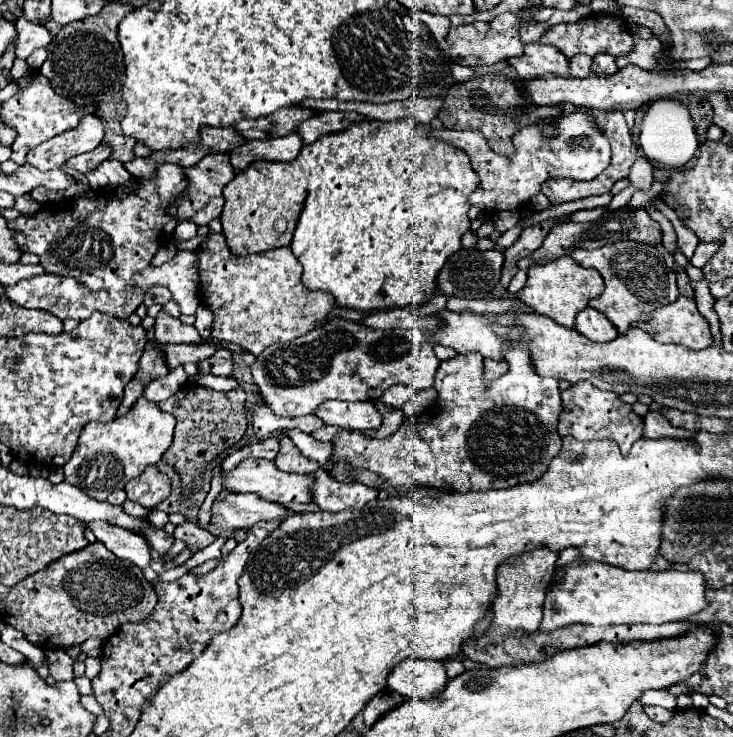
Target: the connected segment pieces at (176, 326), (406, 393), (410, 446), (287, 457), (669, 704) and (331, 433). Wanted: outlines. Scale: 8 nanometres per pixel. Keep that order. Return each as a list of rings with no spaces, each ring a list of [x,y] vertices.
[[[163,309],[155,317],[155,341],[157,343],[201,343],[203,339],[195,331],[195,327],[183,325],[179,319],[167,315]]]
[[[395,385],[395,387],[389,387],[385,391],[385,395],[381,397],[381,401],[385,405],[391,405],[391,407],[403,407],[411,397],[413,397],[411,387],[407,387],[407,385]]]
[[[492,323],[490,326],[498,335],[507,334],[511,337],[509,341],[503,344],[503,355],[507,357],[507,363],[509,363],[509,371],[507,371],[503,377],[499,377],[499,379],[493,381],[489,387],[485,387],[485,385],[483,385],[483,357],[481,357],[479,353],[461,353],[461,355],[455,355],[455,357],[449,359],[449,361],[441,361],[441,365],[439,365],[439,369],[437,369],[437,375],[435,375],[435,385],[433,385],[433,387],[437,389],[437,393],[439,393],[439,399],[437,399],[437,409],[439,409],[439,411],[435,411],[435,415],[431,417],[431,421],[429,421],[429,423],[417,423],[417,429],[415,429],[413,433],[409,433],[409,431],[407,431],[407,419],[405,419],[405,421],[401,423],[401,427],[399,427],[391,437],[387,437],[387,439],[367,439],[367,437],[363,437],[363,433],[359,433],[359,431],[343,431],[343,433],[333,441],[335,457],[331,459],[331,465],[329,465],[331,475],[337,477],[339,481],[353,481],[353,479],[349,479],[345,473],[349,473],[349,467],[357,467],[357,469],[369,469],[369,471],[381,475],[383,479],[387,479],[387,483],[391,483],[391,487],[397,487],[397,489],[409,489],[409,487],[413,487],[415,483],[419,483],[419,485],[425,485],[425,487],[433,487],[433,489],[441,489],[441,491],[455,491],[455,493],[505,489],[505,487],[513,487],[513,485],[519,485],[519,483],[531,483],[531,481],[539,479],[539,477],[547,471],[551,459],[553,459],[553,457],[559,453],[559,449],[561,449],[561,437],[557,435],[557,417],[559,417],[559,413],[561,413],[561,397],[559,397],[561,391],[559,391],[555,379],[543,379],[543,377],[535,375],[535,371],[533,371],[533,367],[531,367],[529,349],[527,349],[525,345],[515,345],[513,343],[518,340],[519,333],[521,333],[517,327],[505,327],[496,323]]]
[[[283,437],[279,441],[281,441],[281,449],[279,449],[279,455],[275,457],[275,465],[281,471],[303,473],[305,475],[305,473],[313,473],[313,471],[319,469],[319,463],[315,463],[311,459],[305,459],[289,437]]]
[[[663,689],[663,691],[645,691],[639,701],[641,701],[643,705],[661,705],[661,707],[673,711],[677,697],[675,697],[673,693],[669,693],[667,689]]]
[[[325,425],[323,429],[319,429],[319,431],[313,431],[313,437],[317,439],[317,441],[321,441],[321,443],[331,443],[333,439],[335,439],[335,435],[339,435],[339,427],[329,427],[329,425]]]

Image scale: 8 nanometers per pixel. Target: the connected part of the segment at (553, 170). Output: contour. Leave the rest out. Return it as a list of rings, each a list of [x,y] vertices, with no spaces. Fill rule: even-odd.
[[[565,111],[565,115],[559,117],[557,127],[559,135],[553,139],[545,139],[537,125],[521,129],[513,137],[515,153],[509,157],[493,153],[485,137],[479,135],[479,131],[453,131],[453,129],[431,129],[431,127],[429,131],[437,139],[443,139],[453,147],[463,149],[469,155],[471,165],[481,179],[479,187],[471,193],[469,203],[485,213],[497,213],[503,209],[517,209],[519,205],[527,203],[533,195],[541,191],[541,183],[547,181],[549,177],[571,177],[577,181],[589,181],[609,167],[611,161],[609,141],[601,135],[601,131],[595,125],[595,119],[591,119],[589,113]]]

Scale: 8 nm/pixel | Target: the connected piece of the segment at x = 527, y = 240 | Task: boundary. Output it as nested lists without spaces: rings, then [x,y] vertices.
[[[563,217],[563,219],[549,219],[549,221],[543,221],[543,223],[537,223],[537,225],[533,225],[533,227],[523,229],[523,231],[521,231],[521,235],[519,235],[519,239],[517,239],[509,249],[505,249],[505,253],[503,253],[503,255],[505,255],[503,275],[501,275],[499,285],[493,289],[491,297],[501,299],[503,295],[507,295],[509,281],[511,281],[511,279],[513,279],[513,275],[519,271],[515,261],[519,261],[519,259],[523,259],[523,257],[531,255],[535,249],[539,249],[539,245],[543,243],[543,239],[545,239],[547,231],[549,231],[549,229],[553,227],[553,223],[557,223],[557,221],[567,221],[567,217]]]

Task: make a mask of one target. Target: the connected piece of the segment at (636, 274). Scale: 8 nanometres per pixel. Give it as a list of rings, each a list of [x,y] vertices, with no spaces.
[[[617,241],[611,245],[605,245],[601,249],[585,251],[577,249],[571,253],[571,257],[583,265],[583,267],[593,267],[601,273],[605,279],[605,291],[601,297],[593,299],[589,305],[603,313],[619,333],[627,333],[633,323],[637,321],[647,321],[649,313],[675,301],[679,297],[677,283],[675,283],[675,273],[665,265],[663,253],[657,247],[645,245],[645,243],[635,243],[635,241]]]

